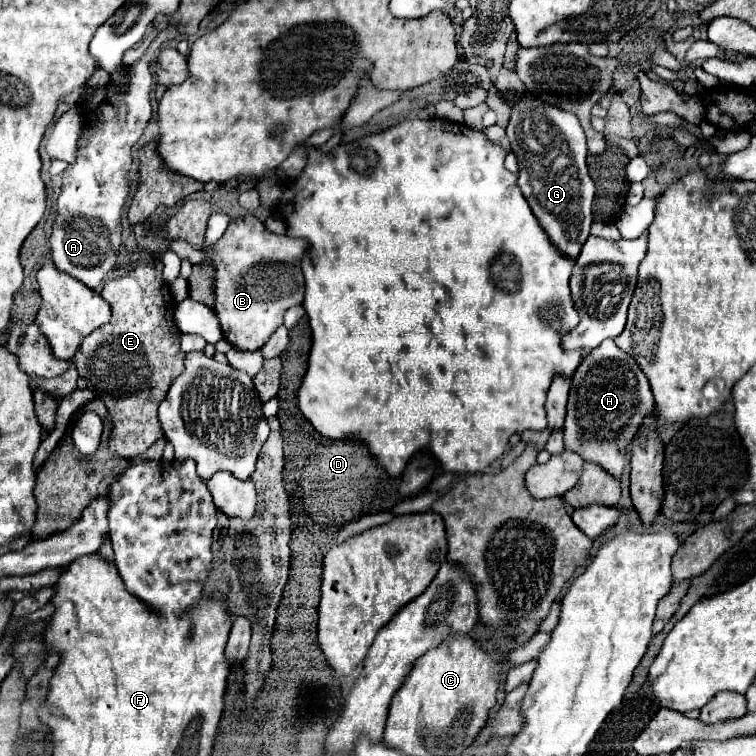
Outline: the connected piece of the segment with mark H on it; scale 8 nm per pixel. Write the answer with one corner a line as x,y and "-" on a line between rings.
604,340
598,348
594,348
594,352
584,356
578,372
572,376
564,422
564,446
620,478
628,444
652,410
654,396
640,366
632,356
620,350
614,340

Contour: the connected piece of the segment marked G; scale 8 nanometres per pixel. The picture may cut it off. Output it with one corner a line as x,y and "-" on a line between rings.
524,90
512,106
506,134
518,158
518,186
524,198
558,252
574,260
590,236
596,192
586,168
588,148
580,120
572,112
554,108
554,104
546,104

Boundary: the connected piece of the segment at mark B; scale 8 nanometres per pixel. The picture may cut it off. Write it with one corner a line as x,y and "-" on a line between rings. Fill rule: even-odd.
244,216
230,222
224,236
212,244
204,246
204,262
214,268
214,312
220,320
224,340
230,342
238,350
260,350
270,334
282,326
284,312
290,306
302,304
304,300
304,276
300,270
300,260
306,250
306,240
290,238
290,236
276,236
272,234
256,216

